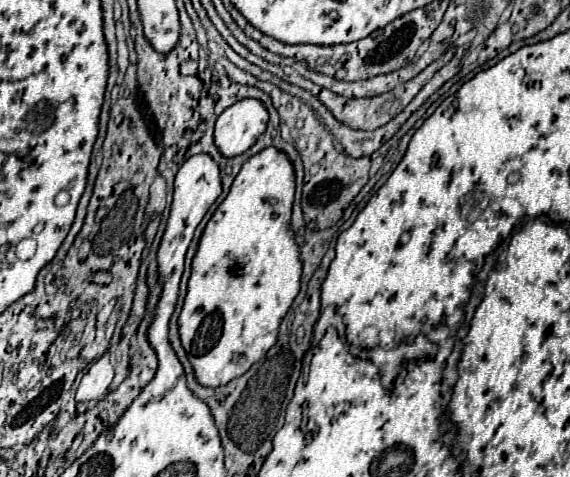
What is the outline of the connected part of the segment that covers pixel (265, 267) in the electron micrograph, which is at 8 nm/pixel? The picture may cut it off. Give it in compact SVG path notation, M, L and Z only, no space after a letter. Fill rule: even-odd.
M266 147L242 165L230 193L202 233L178 325L182 347L194 367L196 379L206 387L218 387L240 377L276 343L280 321L300 291L302 263L294 233L290 231L294 189L294 167L288 155L276 147Z

